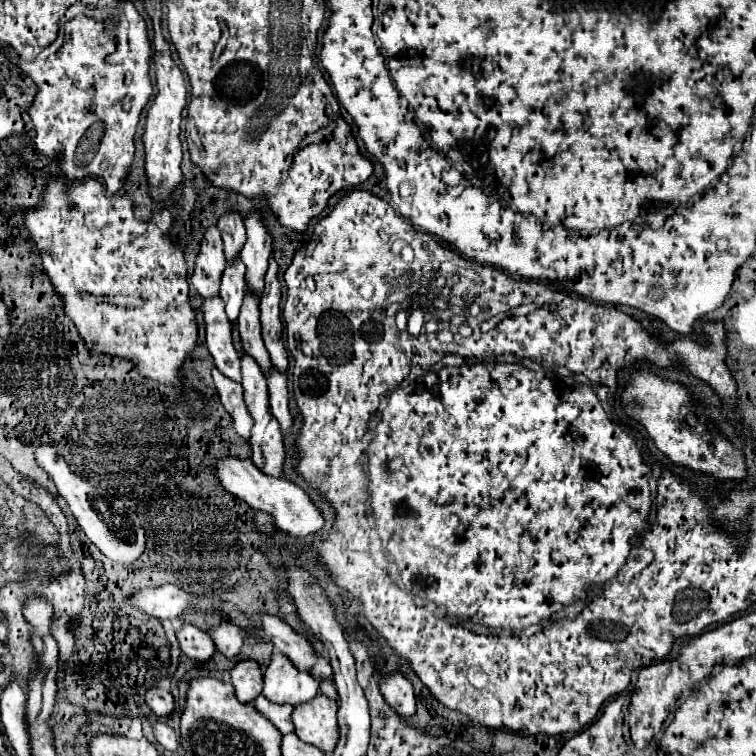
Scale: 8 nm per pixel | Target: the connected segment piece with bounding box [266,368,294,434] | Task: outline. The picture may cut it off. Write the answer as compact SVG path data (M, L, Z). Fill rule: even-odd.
M276 368L270 370L270 374L266 376L268 380L268 392L270 392L270 410L274 414L274 418L278 420L280 428L284 434L290 432L292 428L292 414L288 410L288 388L286 388L286 376L280 374Z

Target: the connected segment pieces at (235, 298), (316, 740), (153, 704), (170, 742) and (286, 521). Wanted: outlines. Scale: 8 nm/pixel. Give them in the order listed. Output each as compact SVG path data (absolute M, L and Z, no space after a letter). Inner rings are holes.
M236 258L232 262L228 262L224 274L222 274L222 284L220 284L220 298L226 304L226 316L232 324L236 324L238 314L240 314L240 306L244 300L244 264Z
M318 694L308 704L298 704L292 712L292 722L296 728L296 736L330 754L338 742L338 702Z
M150 688L146 692L146 704L160 718L170 716L172 710L174 710L174 698L172 698L172 694L168 690L162 690L162 688Z
M156 722L154 724L154 736L166 750L176 750L176 746L178 746L176 732L166 722Z
M224 456L224 458L216 460L214 472L216 472L216 478L218 478L220 486L226 492L230 492L232 496L248 502L252 508L268 512L270 516L274 516L276 526L280 530L284 530L286 534L290 534L294 538L306 538L306 536L318 534L324 528L322 514L318 512L318 508L314 506L310 496L300 486L296 486L294 482L284 480L284 478L272 478L272 476L262 474L252 464L250 458L242 460L242 458L236 458L236 456Z

